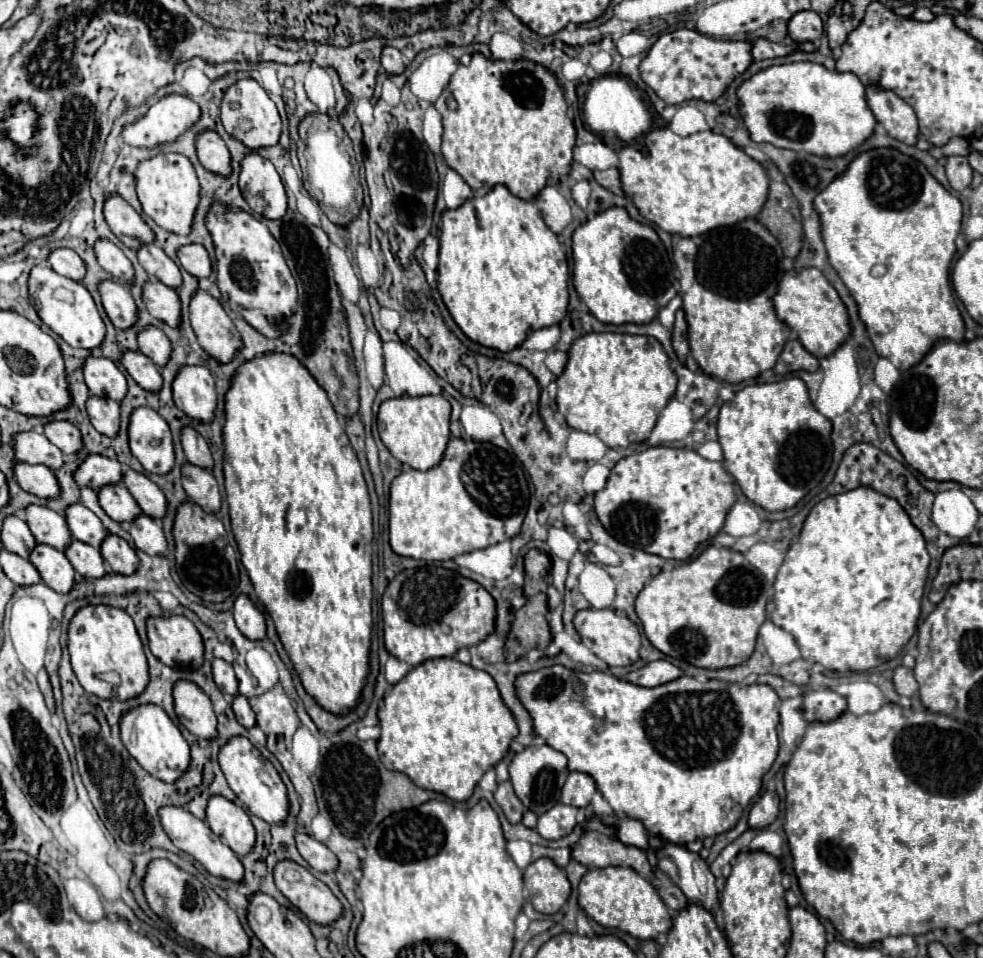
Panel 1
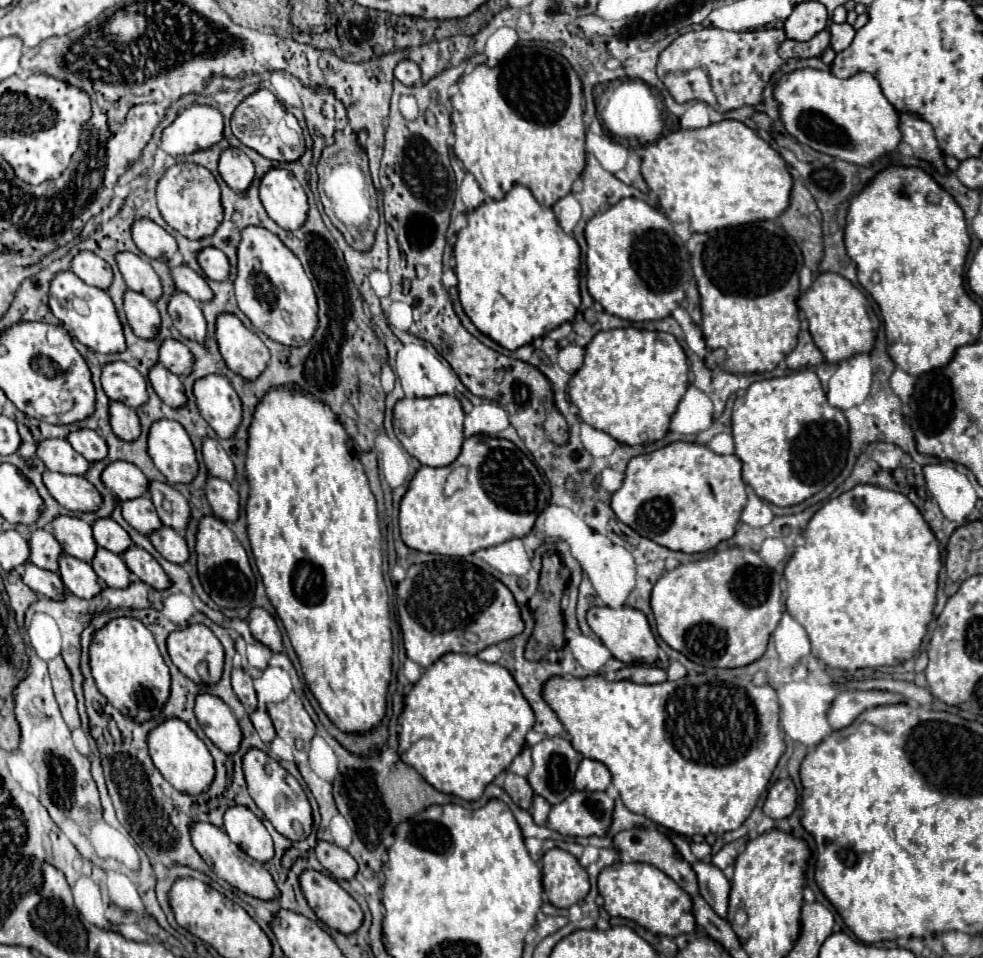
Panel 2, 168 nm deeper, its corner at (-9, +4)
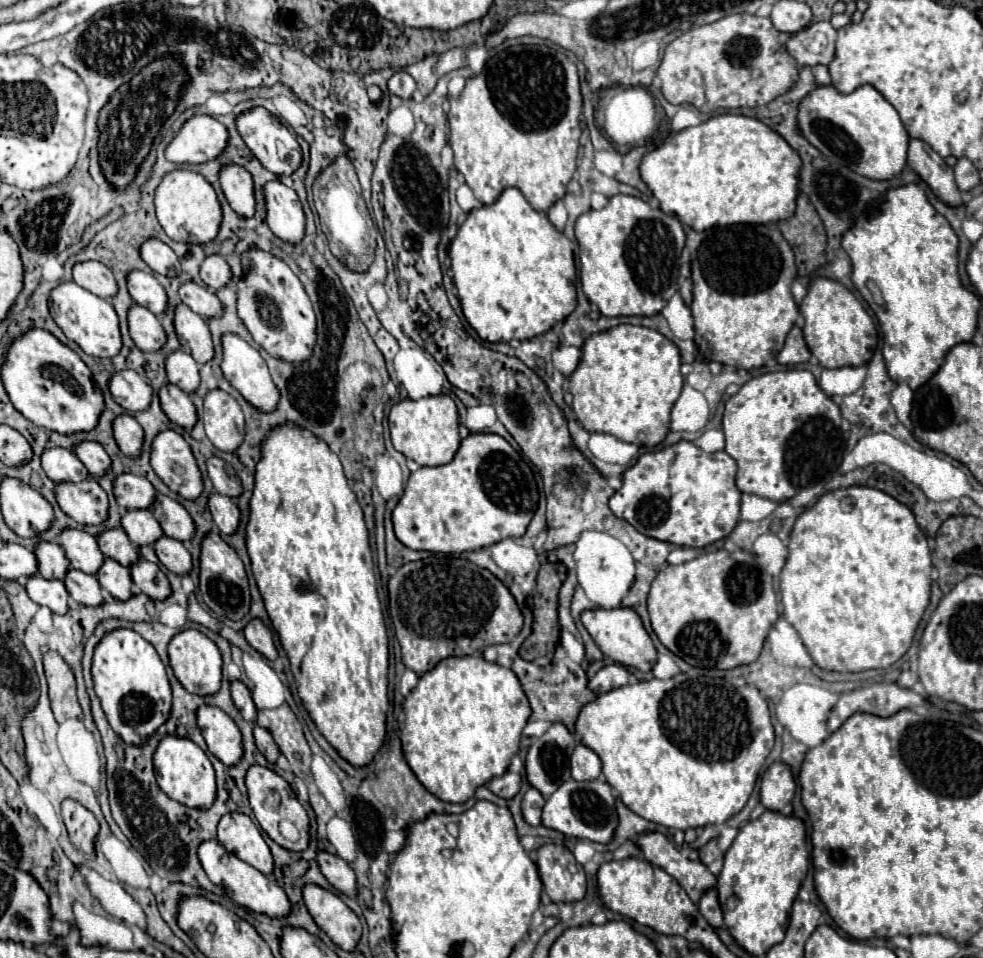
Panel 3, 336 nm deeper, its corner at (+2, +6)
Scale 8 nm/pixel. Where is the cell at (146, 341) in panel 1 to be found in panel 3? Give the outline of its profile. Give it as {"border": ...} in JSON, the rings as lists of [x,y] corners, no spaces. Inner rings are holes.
{"border":[[[183,350],[173,352],[167,358],[167,378],[171,384],[179,386],[183,392],[193,394],[199,388],[201,376],[199,376],[199,364]]]}

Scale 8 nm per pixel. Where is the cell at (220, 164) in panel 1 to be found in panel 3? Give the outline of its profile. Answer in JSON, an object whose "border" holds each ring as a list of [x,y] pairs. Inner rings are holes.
{"border":[[[229,164],[221,170],[221,188],[225,198],[229,200],[231,208],[243,216],[249,218],[255,214],[255,190],[253,190],[253,178],[243,166]]]}

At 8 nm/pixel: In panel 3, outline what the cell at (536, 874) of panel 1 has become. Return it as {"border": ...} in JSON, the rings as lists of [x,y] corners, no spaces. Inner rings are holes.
{"border":[[[543,844],[537,850],[537,866],[549,898],[559,902],[577,902],[585,898],[585,872],[567,846]]]}

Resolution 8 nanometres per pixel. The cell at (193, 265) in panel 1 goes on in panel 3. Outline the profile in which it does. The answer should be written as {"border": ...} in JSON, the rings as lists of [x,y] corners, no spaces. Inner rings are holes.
{"border":[[[209,256],[205,258],[205,262],[201,264],[201,280],[207,284],[207,288],[211,290],[219,290],[225,284],[229,284],[231,280],[231,268],[229,264],[223,260],[223,256]]]}

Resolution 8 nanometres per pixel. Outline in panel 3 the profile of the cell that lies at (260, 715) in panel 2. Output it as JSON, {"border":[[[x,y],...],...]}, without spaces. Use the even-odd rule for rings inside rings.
{"border":[[[255,726],[255,728],[253,728],[253,734],[255,734],[255,742],[257,742],[259,752],[261,752],[271,764],[275,764],[277,758],[279,758],[279,748],[277,748],[273,736],[269,734],[269,730],[265,730],[265,728],[261,728],[261,726]]]}

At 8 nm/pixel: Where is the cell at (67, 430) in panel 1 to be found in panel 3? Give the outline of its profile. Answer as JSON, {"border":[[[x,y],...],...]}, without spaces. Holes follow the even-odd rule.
{"border":[[[83,442],[75,448],[77,458],[85,464],[91,476],[103,476],[111,468],[111,458],[97,442]]]}

